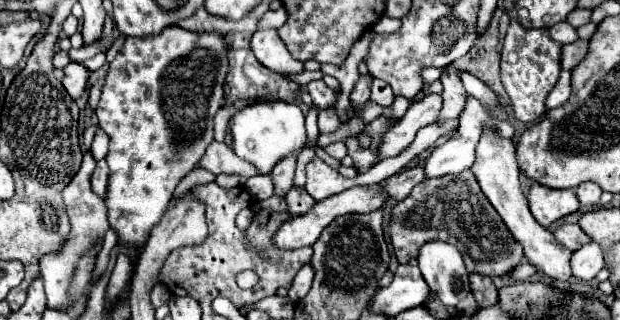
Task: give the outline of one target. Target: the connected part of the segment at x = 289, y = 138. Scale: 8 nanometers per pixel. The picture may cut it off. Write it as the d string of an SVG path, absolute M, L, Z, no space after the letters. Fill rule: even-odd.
M289 102L249 104L229 120L229 130L233 134L233 152L253 164L261 174L271 174L279 160L295 154L307 142L305 116L297 104Z

